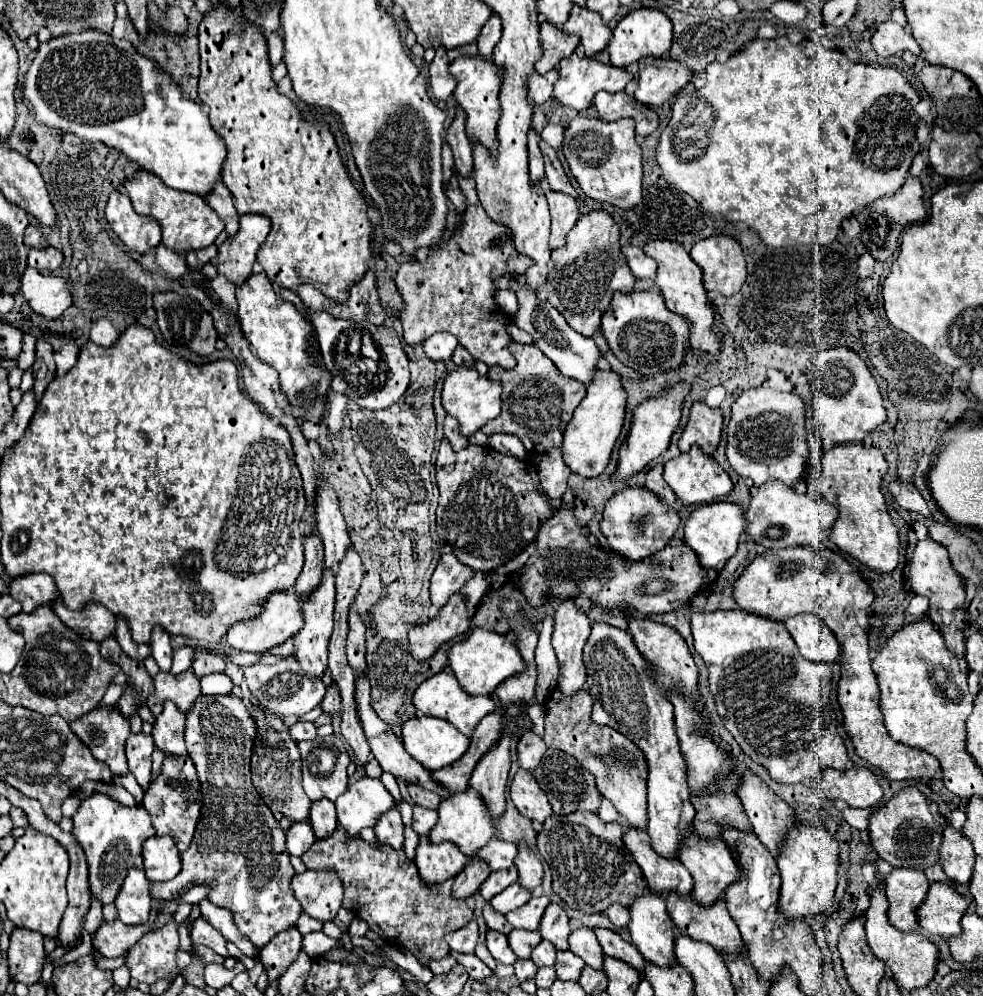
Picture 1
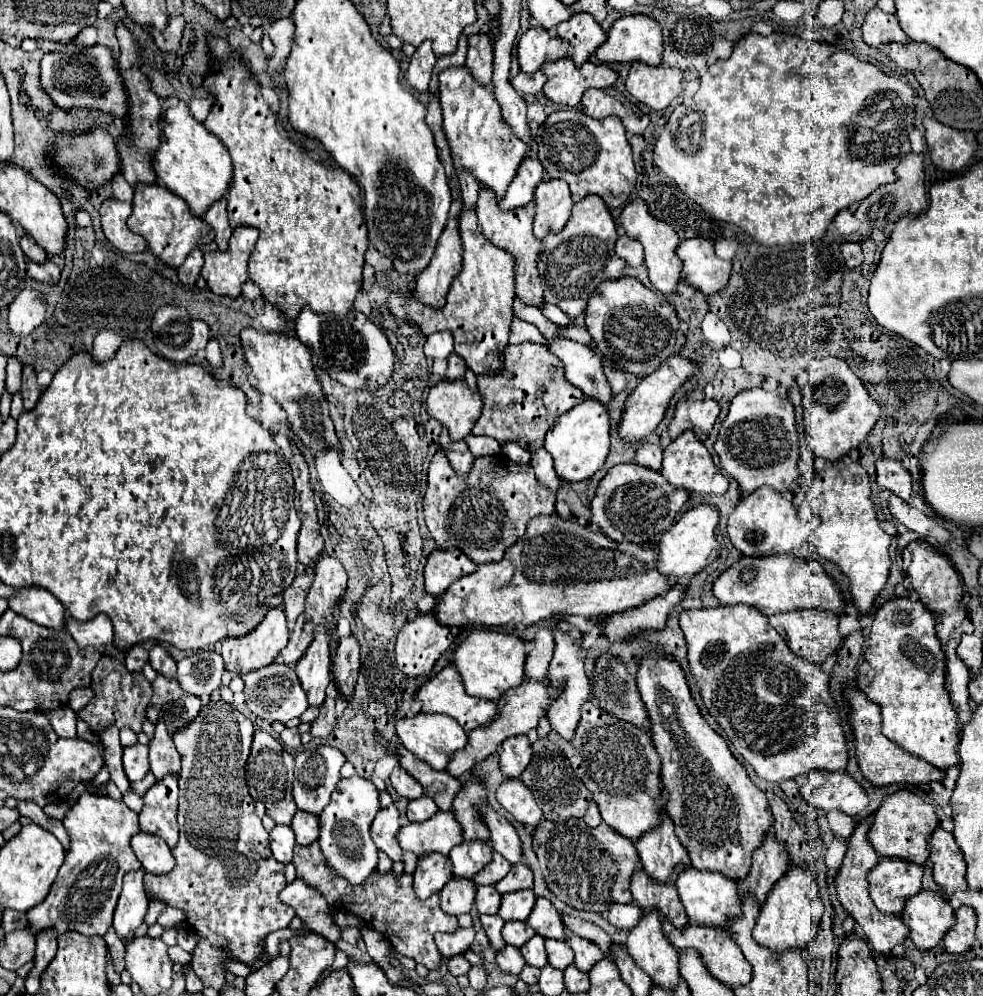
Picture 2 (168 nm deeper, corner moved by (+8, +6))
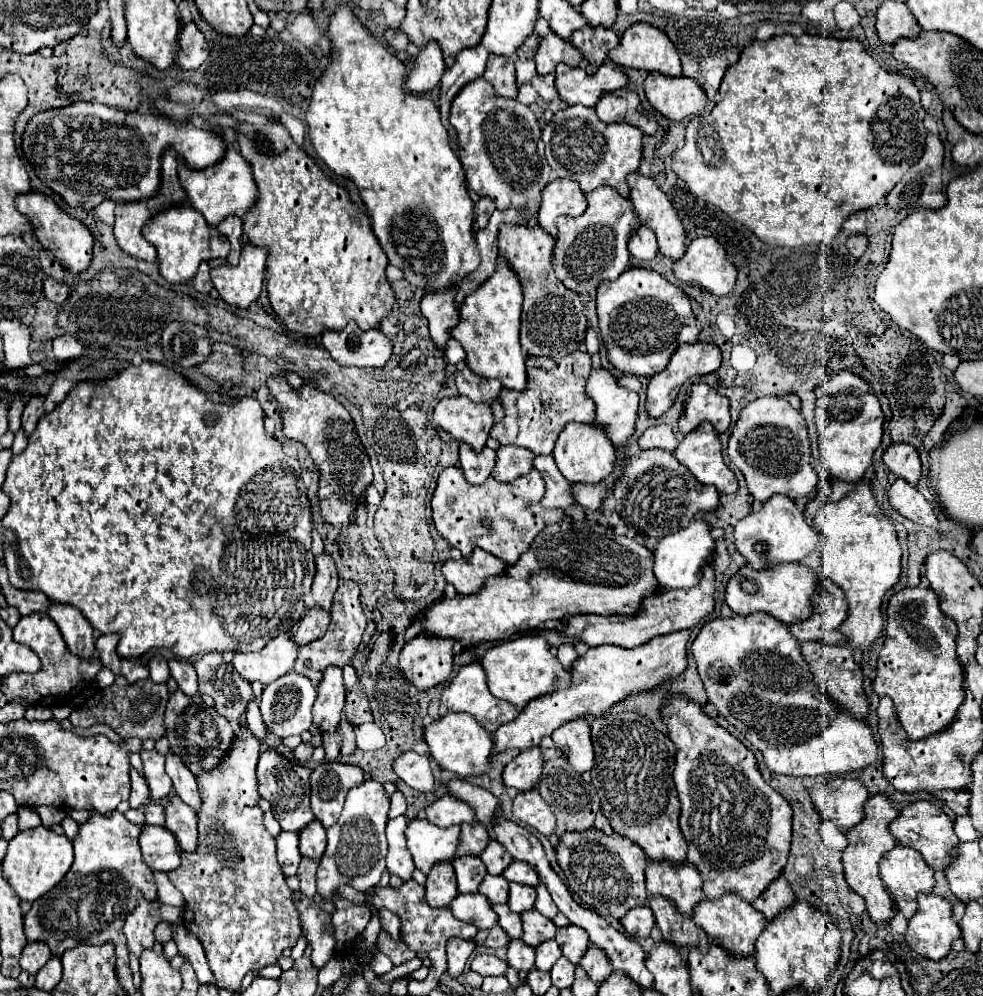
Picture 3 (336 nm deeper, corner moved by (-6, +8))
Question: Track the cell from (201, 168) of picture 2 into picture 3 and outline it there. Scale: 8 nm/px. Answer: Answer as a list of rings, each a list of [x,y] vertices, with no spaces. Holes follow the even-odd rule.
[[[233,144],[227,146],[225,158],[205,170],[189,170],[183,160],[179,160],[179,180],[183,184],[183,190],[187,192],[189,204],[199,210],[209,226],[217,226],[227,216],[239,216],[243,218],[247,214],[247,208],[255,204],[257,200],[257,188],[255,180],[251,178],[251,168],[247,160],[235,150]]]

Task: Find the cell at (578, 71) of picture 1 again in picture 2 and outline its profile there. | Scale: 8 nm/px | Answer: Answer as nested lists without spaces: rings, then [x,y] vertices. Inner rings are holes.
[[[571,58],[545,62],[541,70],[547,76],[543,94],[555,104],[563,104],[571,108],[581,102],[585,90],[609,88],[619,78],[619,74],[605,64],[585,62],[581,68],[577,68]]]

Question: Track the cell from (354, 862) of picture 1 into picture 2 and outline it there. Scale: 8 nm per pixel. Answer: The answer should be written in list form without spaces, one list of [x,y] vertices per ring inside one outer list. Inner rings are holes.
[[[317,842],[309,846],[295,846],[293,864],[297,868],[297,878],[305,880],[309,886],[317,888],[329,906],[351,912],[363,920],[365,926],[381,932],[401,954],[413,958],[417,964],[425,964],[429,970],[439,968],[441,954],[435,946],[435,932],[453,932],[457,930],[457,918],[445,914],[439,906],[439,894],[431,894],[427,900],[417,898],[411,882],[411,874],[379,874],[377,868],[361,886],[353,886],[345,882],[345,878],[337,878],[329,866],[325,866],[325,858],[321,858],[321,846]]]

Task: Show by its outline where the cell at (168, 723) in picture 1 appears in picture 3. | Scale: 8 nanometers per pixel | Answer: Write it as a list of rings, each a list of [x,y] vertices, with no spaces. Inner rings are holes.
[[[167,754],[167,774],[173,780],[173,788],[177,792],[177,796],[189,804],[195,812],[199,812],[199,804],[201,804],[201,796],[199,796],[199,788],[197,788],[197,780],[191,774],[191,770],[185,766],[185,762],[175,756],[175,754]]]

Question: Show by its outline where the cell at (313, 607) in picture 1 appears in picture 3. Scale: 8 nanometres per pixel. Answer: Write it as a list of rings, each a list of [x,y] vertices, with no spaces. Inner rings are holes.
[[[329,666],[325,670],[323,682],[317,686],[317,700],[313,706],[313,724],[325,734],[335,734],[341,722],[343,706],[345,706],[343,670]]]

